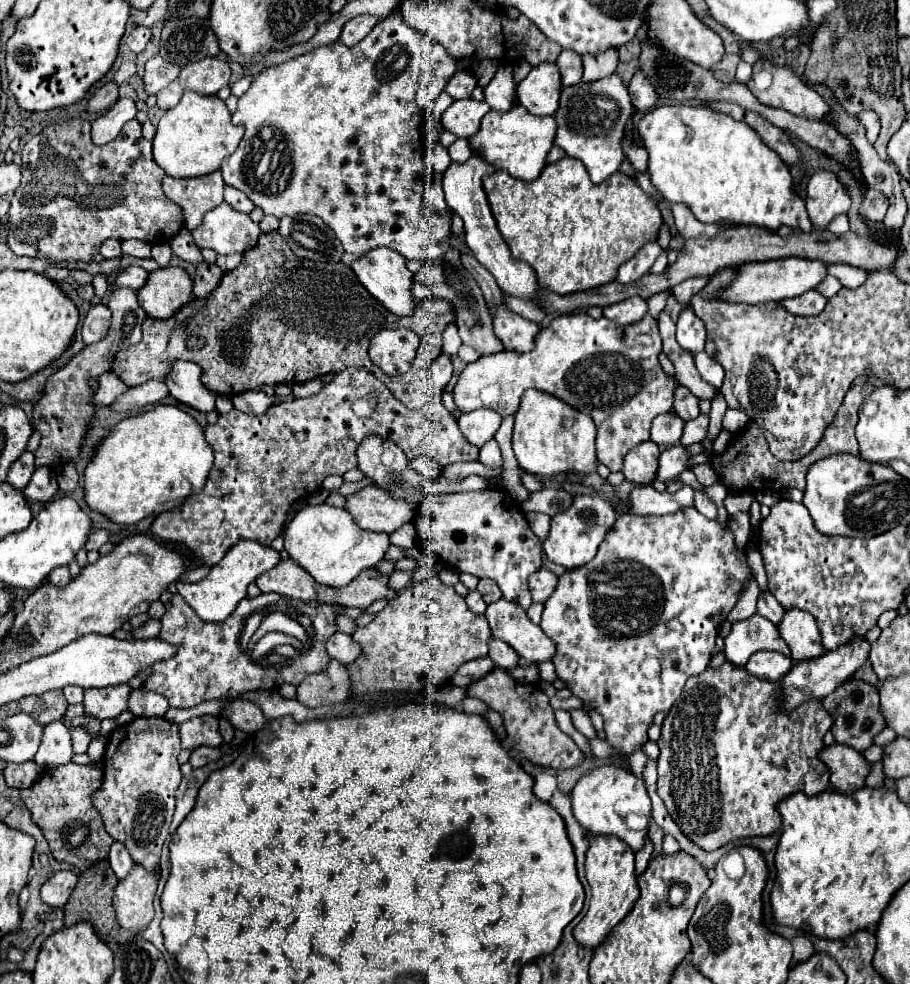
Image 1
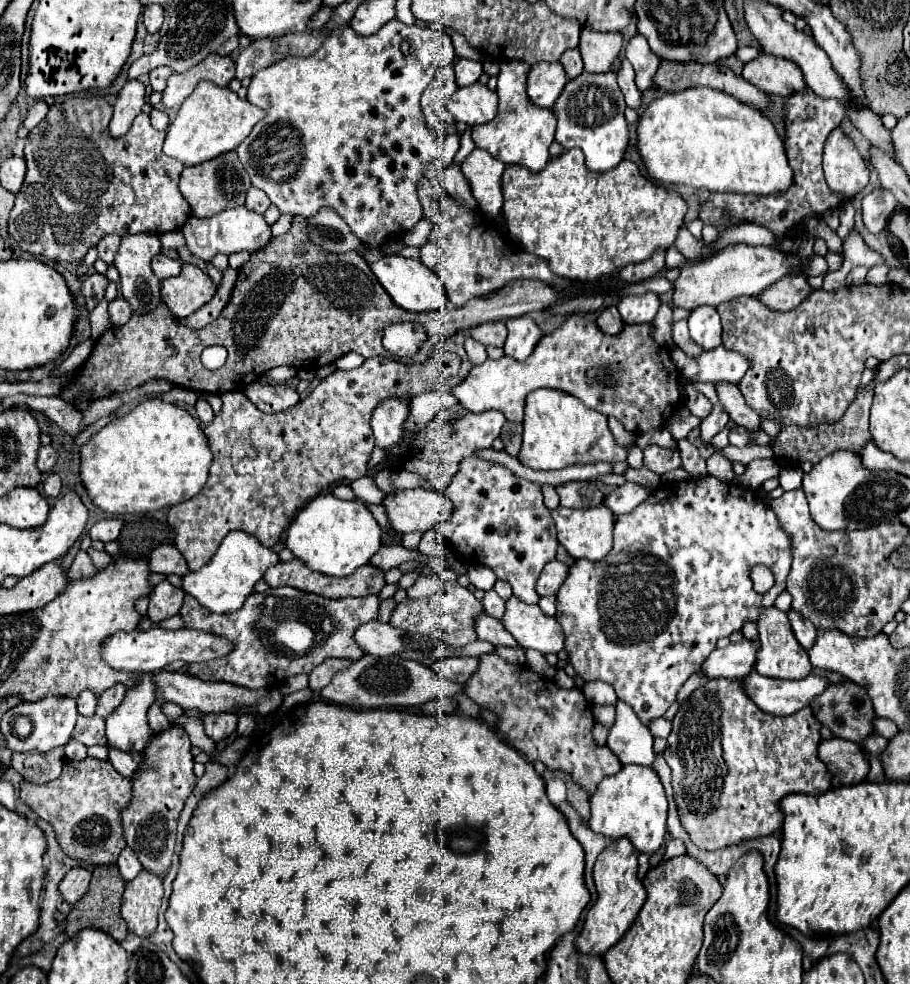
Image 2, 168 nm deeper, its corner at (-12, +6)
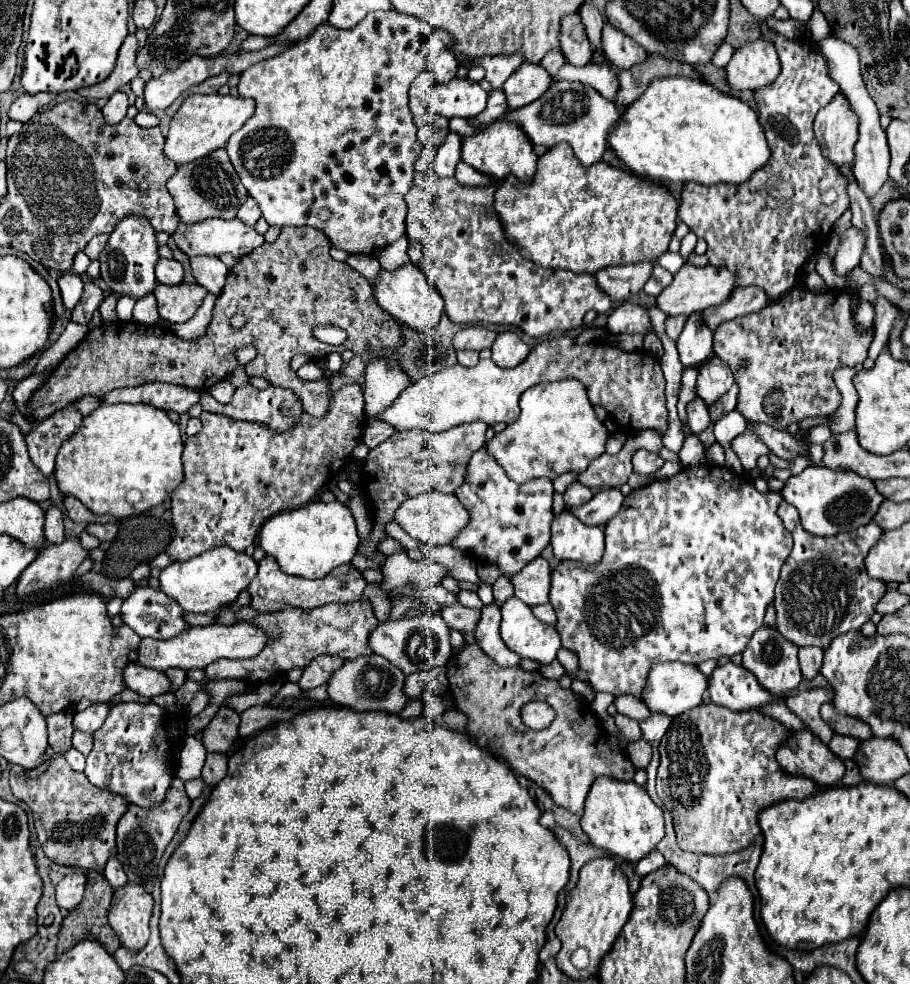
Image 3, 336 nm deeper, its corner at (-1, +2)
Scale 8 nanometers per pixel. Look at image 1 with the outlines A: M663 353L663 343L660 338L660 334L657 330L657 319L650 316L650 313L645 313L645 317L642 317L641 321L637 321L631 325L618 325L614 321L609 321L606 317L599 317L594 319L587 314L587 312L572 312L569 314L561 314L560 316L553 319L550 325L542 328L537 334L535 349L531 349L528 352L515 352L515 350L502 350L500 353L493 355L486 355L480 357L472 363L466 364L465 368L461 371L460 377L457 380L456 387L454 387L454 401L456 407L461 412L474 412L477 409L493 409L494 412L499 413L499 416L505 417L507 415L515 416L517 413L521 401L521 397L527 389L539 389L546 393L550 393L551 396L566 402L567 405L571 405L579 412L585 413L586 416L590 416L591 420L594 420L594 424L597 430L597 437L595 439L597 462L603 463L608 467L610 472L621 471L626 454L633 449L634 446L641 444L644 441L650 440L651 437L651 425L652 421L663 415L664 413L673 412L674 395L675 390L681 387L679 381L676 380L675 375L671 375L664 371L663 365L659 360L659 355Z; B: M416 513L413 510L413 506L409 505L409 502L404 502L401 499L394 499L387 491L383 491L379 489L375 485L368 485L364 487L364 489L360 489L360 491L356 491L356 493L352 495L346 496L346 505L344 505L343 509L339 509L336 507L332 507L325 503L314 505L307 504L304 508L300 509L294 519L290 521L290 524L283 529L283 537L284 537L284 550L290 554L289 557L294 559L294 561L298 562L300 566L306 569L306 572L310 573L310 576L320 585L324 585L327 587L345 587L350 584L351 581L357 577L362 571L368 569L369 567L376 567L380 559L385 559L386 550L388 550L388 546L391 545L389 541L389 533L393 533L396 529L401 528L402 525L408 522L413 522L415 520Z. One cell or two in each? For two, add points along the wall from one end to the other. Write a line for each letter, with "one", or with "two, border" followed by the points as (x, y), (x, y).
A: one
B: two, border (343, 509), (362, 528), (388, 534)

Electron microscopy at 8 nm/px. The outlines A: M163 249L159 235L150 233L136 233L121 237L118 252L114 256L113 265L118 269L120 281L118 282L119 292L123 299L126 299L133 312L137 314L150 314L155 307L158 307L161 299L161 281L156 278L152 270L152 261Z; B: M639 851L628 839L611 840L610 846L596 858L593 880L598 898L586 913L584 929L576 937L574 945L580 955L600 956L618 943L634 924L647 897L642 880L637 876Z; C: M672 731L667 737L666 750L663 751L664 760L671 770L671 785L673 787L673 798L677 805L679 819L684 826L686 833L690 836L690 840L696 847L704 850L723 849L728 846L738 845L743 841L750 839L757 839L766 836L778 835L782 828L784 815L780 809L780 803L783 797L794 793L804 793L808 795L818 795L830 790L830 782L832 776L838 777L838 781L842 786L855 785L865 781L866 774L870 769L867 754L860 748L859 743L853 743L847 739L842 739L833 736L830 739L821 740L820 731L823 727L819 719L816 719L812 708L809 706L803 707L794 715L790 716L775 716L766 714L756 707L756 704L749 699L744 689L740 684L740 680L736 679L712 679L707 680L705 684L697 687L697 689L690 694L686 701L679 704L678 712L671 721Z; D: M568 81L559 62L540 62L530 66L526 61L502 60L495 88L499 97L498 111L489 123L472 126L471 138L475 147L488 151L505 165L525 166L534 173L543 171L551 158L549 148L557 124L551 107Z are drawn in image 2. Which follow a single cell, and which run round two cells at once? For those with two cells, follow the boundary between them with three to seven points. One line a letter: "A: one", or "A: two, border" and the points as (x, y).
A: one
B: one
C: two, border (821, 740), (817, 745), (817, 757), (832, 775)
D: two, border (531, 66), (527, 70), (525, 80), (527, 97), (539, 106), (550, 108)

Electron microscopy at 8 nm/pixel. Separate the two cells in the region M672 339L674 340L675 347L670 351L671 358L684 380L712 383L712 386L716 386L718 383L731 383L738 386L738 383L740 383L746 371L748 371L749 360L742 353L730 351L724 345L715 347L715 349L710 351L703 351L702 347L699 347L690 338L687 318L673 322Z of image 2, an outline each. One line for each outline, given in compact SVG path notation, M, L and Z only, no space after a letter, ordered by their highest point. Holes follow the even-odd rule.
M687 318L673 322L672 339L674 340L675 346L680 347L681 351L686 352L689 356L699 356L703 352L702 347L699 347L690 338Z
M724 345L710 351L703 351L699 356L689 356L675 346L671 352L674 365L682 379L692 382L712 383L740 383L750 362L742 353L730 351Z

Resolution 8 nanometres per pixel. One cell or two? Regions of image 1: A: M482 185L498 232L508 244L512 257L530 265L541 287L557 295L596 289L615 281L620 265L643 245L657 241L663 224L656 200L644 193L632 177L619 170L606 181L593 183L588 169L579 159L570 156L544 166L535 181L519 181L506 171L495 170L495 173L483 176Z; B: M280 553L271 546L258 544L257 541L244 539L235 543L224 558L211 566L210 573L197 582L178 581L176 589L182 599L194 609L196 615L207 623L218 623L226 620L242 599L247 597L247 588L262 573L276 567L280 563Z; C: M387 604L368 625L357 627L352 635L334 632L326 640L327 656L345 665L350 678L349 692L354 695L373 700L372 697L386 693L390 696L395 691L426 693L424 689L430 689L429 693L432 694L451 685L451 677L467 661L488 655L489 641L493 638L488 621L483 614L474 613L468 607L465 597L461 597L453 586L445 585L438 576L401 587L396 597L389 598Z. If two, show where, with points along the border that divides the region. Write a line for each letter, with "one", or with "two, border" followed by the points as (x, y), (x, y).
A: one
B: one
C: two, border (351, 635), (357, 643), (360, 652), (345, 666)

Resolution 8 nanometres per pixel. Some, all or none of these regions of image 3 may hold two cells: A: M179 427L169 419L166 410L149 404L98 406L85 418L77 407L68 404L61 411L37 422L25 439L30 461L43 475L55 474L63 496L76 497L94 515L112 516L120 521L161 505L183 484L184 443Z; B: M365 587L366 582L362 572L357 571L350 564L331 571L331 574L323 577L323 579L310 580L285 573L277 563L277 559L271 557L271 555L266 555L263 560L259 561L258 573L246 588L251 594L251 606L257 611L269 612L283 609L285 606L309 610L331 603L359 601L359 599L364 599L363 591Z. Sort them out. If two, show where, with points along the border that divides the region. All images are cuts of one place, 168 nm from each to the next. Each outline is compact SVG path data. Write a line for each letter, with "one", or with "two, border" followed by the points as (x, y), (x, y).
A: two, border (82, 418), (76, 431), (60, 445), (54, 462), (54, 472)
B: one

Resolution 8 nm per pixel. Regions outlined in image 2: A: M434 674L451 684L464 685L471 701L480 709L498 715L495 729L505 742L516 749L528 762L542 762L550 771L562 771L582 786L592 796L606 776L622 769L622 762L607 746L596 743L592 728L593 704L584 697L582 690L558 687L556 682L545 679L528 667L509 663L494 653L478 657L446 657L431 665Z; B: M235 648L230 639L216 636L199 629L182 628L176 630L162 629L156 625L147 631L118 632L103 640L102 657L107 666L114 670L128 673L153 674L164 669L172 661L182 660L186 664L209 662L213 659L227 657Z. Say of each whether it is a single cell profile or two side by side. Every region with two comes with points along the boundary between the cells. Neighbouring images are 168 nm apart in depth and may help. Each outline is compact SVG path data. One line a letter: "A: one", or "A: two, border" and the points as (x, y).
A: two, border (477, 657), (476, 669), (465, 684)
B: one

